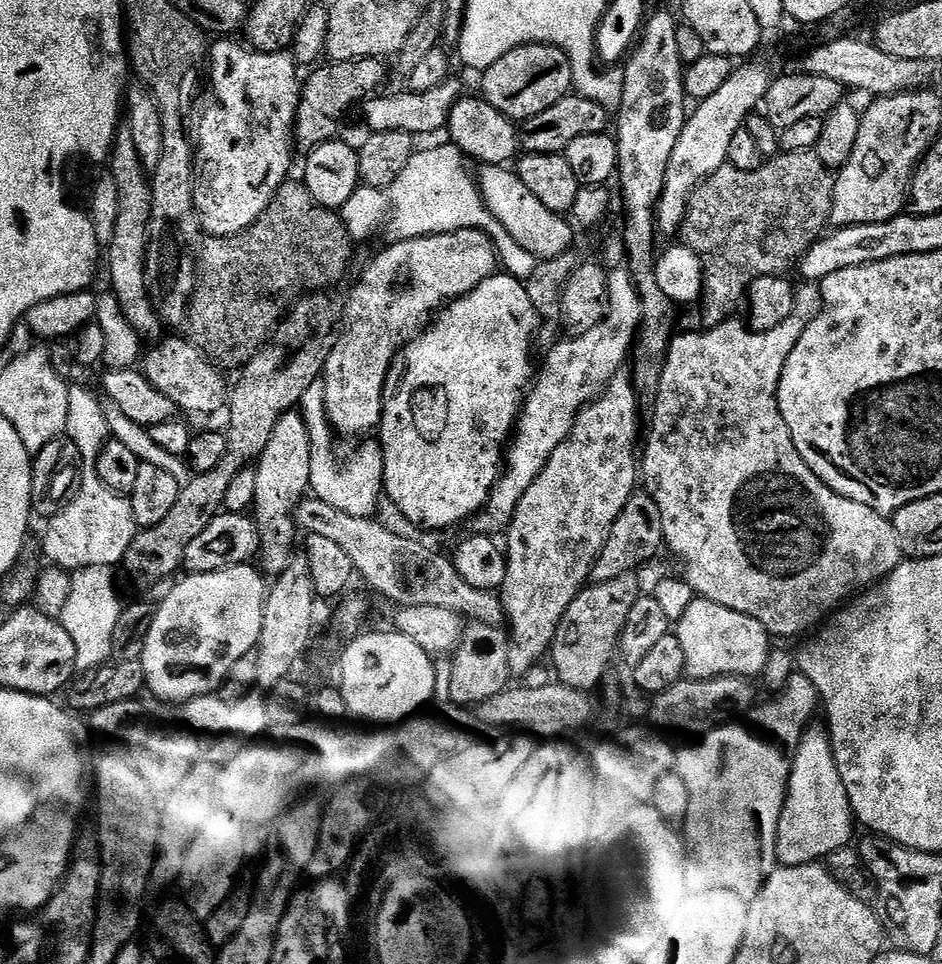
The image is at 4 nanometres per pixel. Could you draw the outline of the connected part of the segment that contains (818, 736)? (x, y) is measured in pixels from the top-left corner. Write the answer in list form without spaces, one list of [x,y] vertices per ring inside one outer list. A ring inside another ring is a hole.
[[[809,727],[800,739],[800,745],[793,757],[792,774],[788,779],[788,796],[784,799],[784,809],[780,815],[780,825],[776,835],[776,859],[785,868],[802,866],[823,861],[834,850],[849,847],[854,825],[852,803],[846,792],[842,774],[838,772],[838,762],[832,753],[832,741],[823,727]]]

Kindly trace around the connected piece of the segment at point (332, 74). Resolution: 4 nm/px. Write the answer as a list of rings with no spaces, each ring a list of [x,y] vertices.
[[[378,56],[357,60],[332,60],[327,63],[313,67],[309,71],[313,72],[309,76],[307,73],[303,81],[294,129],[294,144],[297,149],[311,150],[328,140],[337,139],[339,132],[336,131],[340,128],[340,119],[344,112],[350,111],[356,103],[359,105],[367,101],[384,80],[385,61]]]

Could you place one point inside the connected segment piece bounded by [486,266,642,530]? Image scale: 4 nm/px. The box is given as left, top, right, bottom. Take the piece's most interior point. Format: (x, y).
(576, 371)

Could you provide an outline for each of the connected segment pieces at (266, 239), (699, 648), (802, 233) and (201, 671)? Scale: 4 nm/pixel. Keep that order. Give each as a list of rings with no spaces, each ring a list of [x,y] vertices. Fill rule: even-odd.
[[[285,182],[279,190],[276,191],[276,197],[270,202],[268,209],[252,223],[245,232],[239,232],[233,236],[208,236],[200,245],[200,255],[196,261],[196,289],[192,295],[192,302],[188,306],[188,319],[186,328],[189,328],[190,339],[209,360],[217,365],[236,364],[243,366],[257,352],[264,341],[271,336],[276,325],[288,315],[288,309],[300,299],[301,296],[315,292],[317,290],[331,289],[344,274],[348,268],[348,262],[352,258],[352,247],[354,241],[352,235],[346,230],[344,221],[339,211],[331,208],[323,208],[321,204],[310,194],[310,190],[302,182]]]
[[[703,598],[693,601],[681,614],[678,629],[682,650],[686,653],[685,673],[693,680],[715,676],[759,677],[766,666],[770,649],[770,637],[762,622],[718,602]]]
[[[814,150],[783,152],[765,159],[758,170],[738,170],[726,163],[707,176],[688,199],[684,225],[679,239],[693,248],[704,263],[704,295],[702,304],[712,316],[719,317],[728,304],[745,299],[748,288],[763,276],[788,274],[829,227],[828,219],[834,202],[833,169]]]
[[[251,563],[234,564],[217,572],[185,575],[185,580],[177,579],[168,597],[155,605],[142,645],[144,680],[158,699],[183,702],[215,693],[216,684],[225,681],[236,660],[255,649],[266,580],[264,584],[265,577],[252,567]]]

